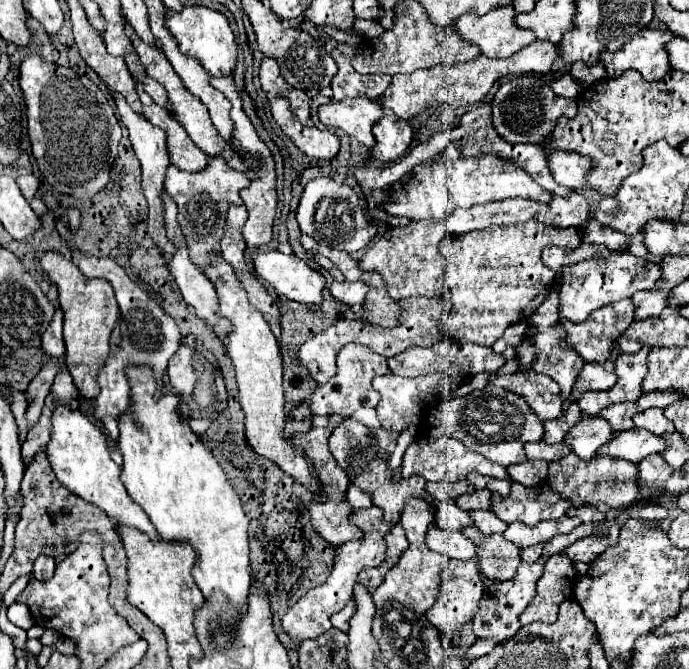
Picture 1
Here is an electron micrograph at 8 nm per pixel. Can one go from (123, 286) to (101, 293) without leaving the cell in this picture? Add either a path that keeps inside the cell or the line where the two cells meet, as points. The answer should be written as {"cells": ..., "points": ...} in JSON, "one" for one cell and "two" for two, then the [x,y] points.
{"cells":"two","points":[[69,255],[73,257],[73,261],[78,265],[84,276],[106,279],[112,285],[119,306],[118,323]]}

